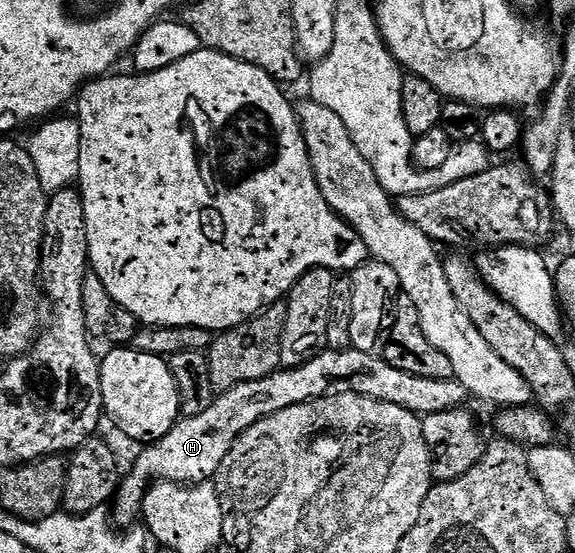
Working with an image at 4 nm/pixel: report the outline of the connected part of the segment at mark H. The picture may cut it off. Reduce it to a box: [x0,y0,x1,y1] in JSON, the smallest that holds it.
[111,347,467,527]

